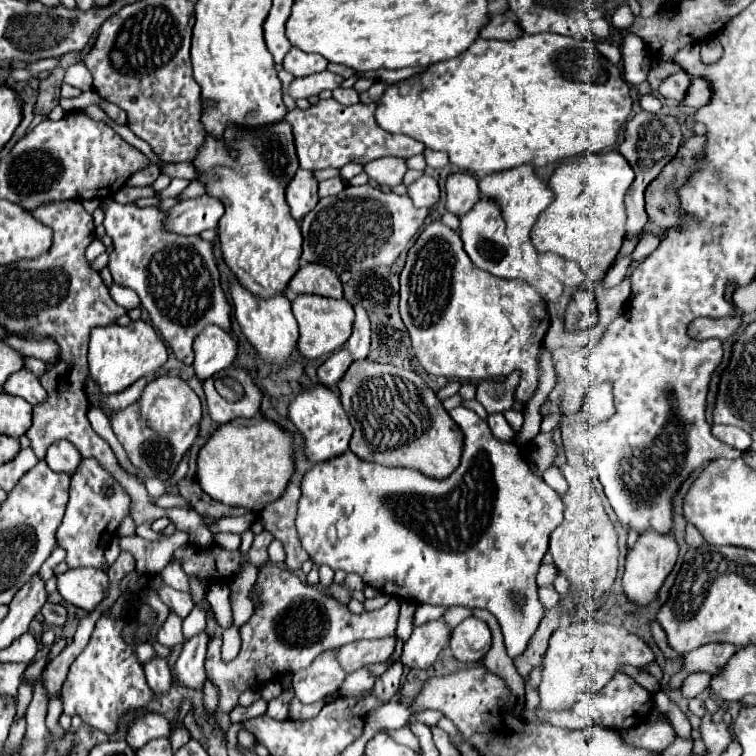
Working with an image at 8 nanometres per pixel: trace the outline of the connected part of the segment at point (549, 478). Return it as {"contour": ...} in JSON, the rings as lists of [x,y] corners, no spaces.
{"contour":[[[558,429],[554,431],[553,441],[557,447],[558,453],[552,467],[548,467],[548,469],[544,471],[542,477],[544,477],[544,481],[546,481],[552,489],[556,489],[560,495],[564,495],[564,491],[568,489],[568,483],[566,483],[562,471],[560,471],[560,466],[566,462],[566,456],[562,446],[560,431]]]}

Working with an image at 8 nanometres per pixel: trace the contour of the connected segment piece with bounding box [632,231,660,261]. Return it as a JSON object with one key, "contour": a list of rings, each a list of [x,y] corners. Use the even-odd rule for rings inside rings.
{"contour":[[[644,231],[638,245],[636,245],[636,249],[634,249],[634,253],[632,253],[632,259],[642,261],[644,257],[648,257],[656,249],[658,243],[660,243],[660,239],[652,231]]]}

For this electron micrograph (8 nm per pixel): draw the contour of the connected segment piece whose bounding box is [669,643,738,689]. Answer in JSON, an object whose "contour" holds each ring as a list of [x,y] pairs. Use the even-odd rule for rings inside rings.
{"contour":[[[708,643],[702,645],[690,653],[684,655],[684,669],[677,673],[669,680],[671,689],[678,689],[682,682],[686,679],[686,675],[694,673],[694,671],[706,671],[706,673],[716,673],[718,669],[722,669],[728,659],[738,651],[736,645],[728,645],[728,643]]]}

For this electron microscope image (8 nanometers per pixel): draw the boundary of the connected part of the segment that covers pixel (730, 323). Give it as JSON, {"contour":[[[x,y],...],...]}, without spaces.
{"contour":[[[742,317],[734,319],[694,319],[688,325],[688,335],[692,339],[720,339],[726,341],[742,327]]]}

